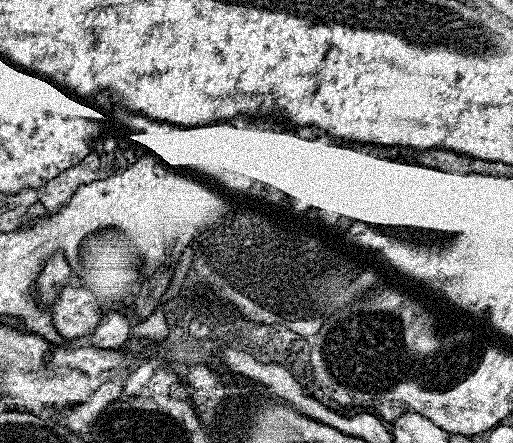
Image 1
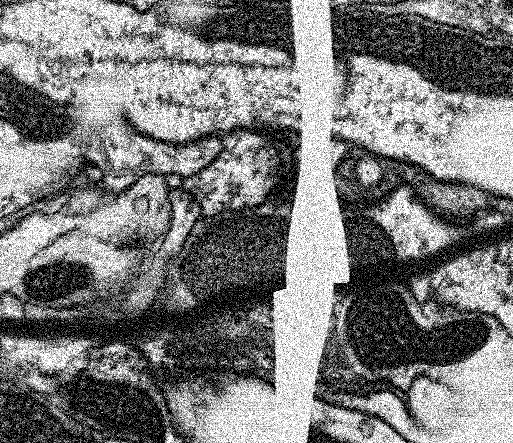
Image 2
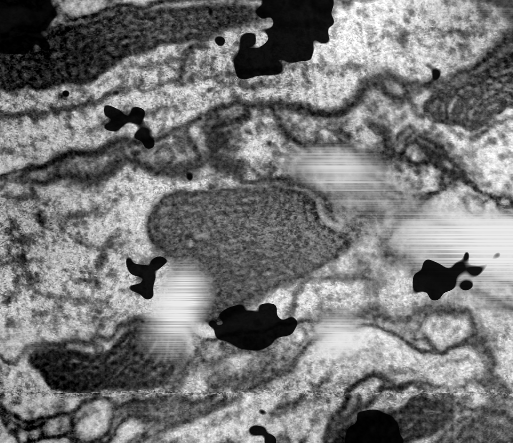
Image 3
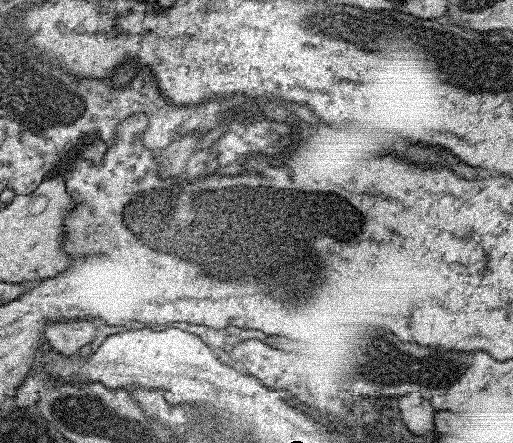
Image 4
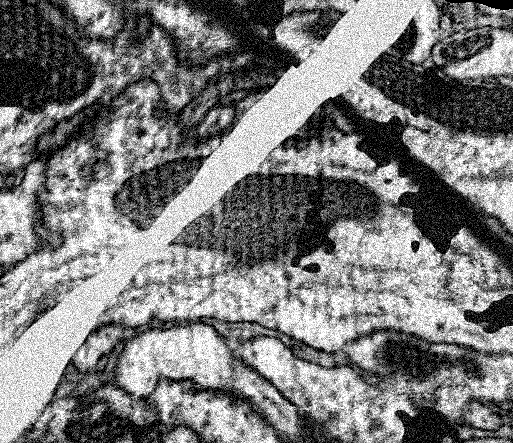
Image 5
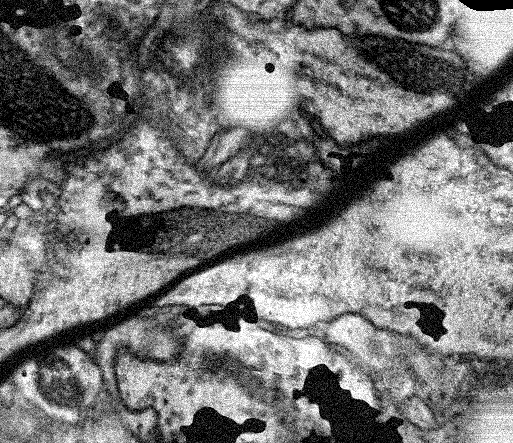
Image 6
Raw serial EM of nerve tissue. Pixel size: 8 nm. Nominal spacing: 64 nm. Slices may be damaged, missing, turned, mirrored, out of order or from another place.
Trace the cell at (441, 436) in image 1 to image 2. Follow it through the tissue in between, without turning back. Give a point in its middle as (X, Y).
(433, 404)

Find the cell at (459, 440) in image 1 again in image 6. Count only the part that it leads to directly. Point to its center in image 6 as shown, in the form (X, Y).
(417, 411)

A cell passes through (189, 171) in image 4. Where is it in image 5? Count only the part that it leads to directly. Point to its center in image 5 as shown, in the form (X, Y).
(220, 118)

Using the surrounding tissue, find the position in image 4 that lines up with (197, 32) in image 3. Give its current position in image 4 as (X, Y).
(315, 32)

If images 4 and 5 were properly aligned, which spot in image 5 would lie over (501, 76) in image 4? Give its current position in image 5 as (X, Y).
(493, 115)

